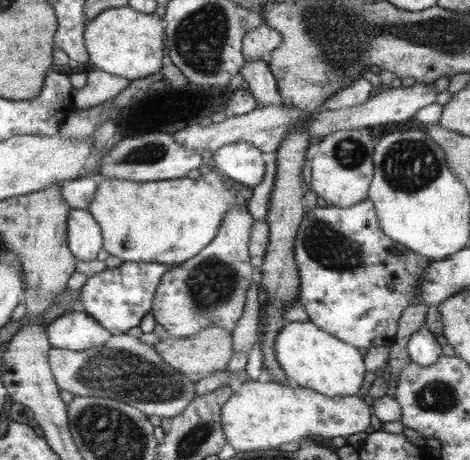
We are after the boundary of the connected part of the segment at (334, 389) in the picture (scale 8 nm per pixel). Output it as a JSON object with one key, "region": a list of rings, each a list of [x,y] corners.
{"region":[[[310,320],[286,322],[275,340],[275,353],[293,385],[311,388],[324,396],[354,396],[362,388],[366,368],[360,350]]]}

